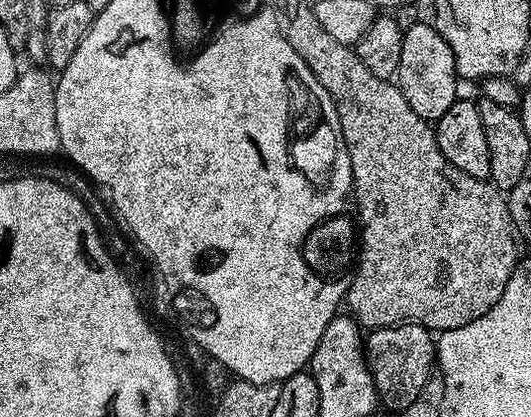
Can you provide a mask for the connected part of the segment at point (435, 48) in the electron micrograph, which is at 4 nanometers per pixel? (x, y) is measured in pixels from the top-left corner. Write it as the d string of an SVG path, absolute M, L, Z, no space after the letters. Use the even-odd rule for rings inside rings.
M428 21L417 22L413 27L408 27L405 30L403 56L399 56L399 68L397 69L395 82L403 92L407 104L411 104L411 108L415 108L418 116L430 124L436 123L437 119L443 116L443 112L447 112L447 108L451 108L451 104L458 101L457 85L459 85L459 79L457 76L457 61L447 44L447 40L443 40L441 33Z

